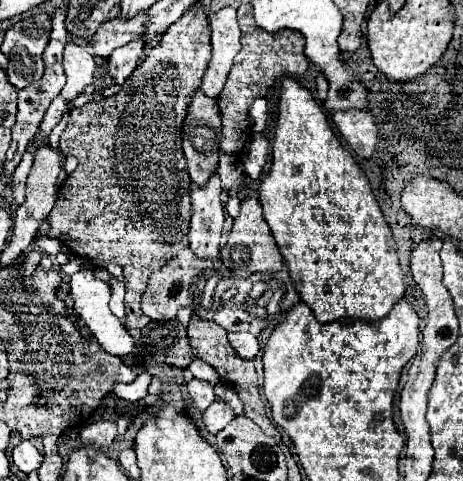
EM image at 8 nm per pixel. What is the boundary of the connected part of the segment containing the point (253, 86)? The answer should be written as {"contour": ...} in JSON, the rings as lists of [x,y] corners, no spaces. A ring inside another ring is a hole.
{"contour":[[[244,3],[238,7],[238,23],[242,29],[242,49],[234,59],[234,65],[230,69],[230,77],[218,95],[218,107],[222,115],[222,141],[220,147],[228,155],[238,155],[240,149],[244,149],[246,139],[250,139],[248,131],[248,109],[256,97],[264,97],[278,79],[290,75],[302,75],[308,69],[308,59],[304,55],[304,37],[300,37],[298,31],[276,31],[268,33],[254,25],[252,21],[252,5]]]}

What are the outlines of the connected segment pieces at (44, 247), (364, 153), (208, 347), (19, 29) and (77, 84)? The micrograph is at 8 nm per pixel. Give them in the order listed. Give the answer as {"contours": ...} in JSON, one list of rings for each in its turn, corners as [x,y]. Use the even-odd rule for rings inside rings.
{"contours":[[[[39,236],[34,244],[42,252],[52,256],[55,256],[62,249],[62,243],[58,239],[47,236]]],[[[356,109],[338,111],[338,113],[332,113],[332,119],[340,135],[354,149],[354,153],[364,159],[370,159],[376,147],[376,139],[378,139],[378,127],[372,113],[356,111]]],[[[192,315],[190,317],[190,323],[188,323],[188,337],[190,337],[190,345],[192,345],[192,351],[198,359],[206,361],[208,365],[212,365],[218,375],[222,377],[222,383],[230,385],[236,389],[236,393],[240,395],[242,403],[244,403],[244,409],[246,409],[246,415],[270,437],[280,437],[278,429],[272,425],[270,417],[266,415],[266,407],[262,403],[262,397],[260,397],[260,391],[258,391],[258,375],[256,375],[256,369],[254,369],[254,361],[246,361],[242,357],[238,357],[238,353],[234,351],[234,347],[228,343],[228,337],[226,337],[226,331],[212,323],[212,321],[206,321],[206,319],[200,319],[198,315]]],[[[44,13],[18,21],[6,31],[2,53],[8,59],[8,81],[16,89],[24,89],[44,75],[42,53],[50,41],[50,31],[52,21]]],[[[68,43],[64,49],[64,73],[68,81],[60,95],[66,101],[76,99],[82,93],[82,89],[94,81],[94,69],[94,55],[80,45]]]]}

